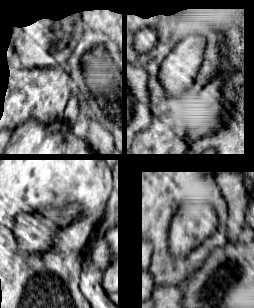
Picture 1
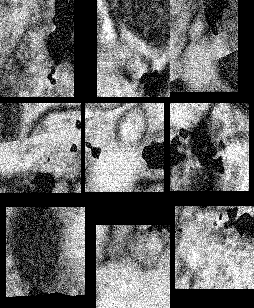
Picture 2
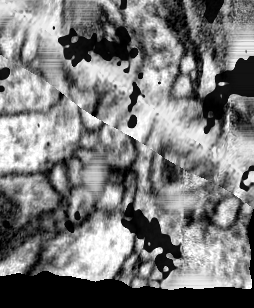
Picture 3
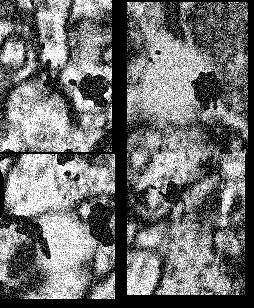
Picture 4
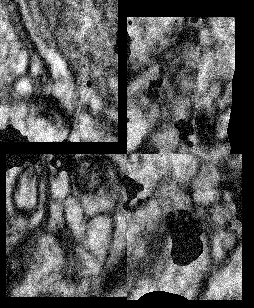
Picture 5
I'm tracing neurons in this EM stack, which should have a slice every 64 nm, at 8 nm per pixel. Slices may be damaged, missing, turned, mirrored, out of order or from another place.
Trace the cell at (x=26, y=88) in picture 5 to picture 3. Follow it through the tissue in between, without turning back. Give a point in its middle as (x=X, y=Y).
(x=181, y=89)

